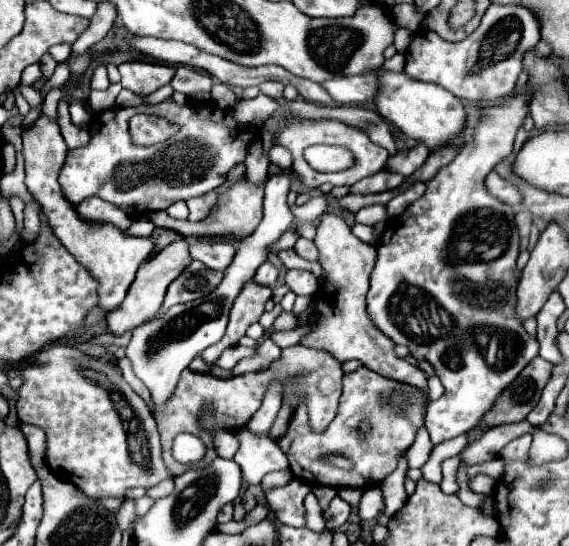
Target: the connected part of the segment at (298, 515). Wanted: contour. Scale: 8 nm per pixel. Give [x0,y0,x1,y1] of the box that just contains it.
[265,483,311,527]

